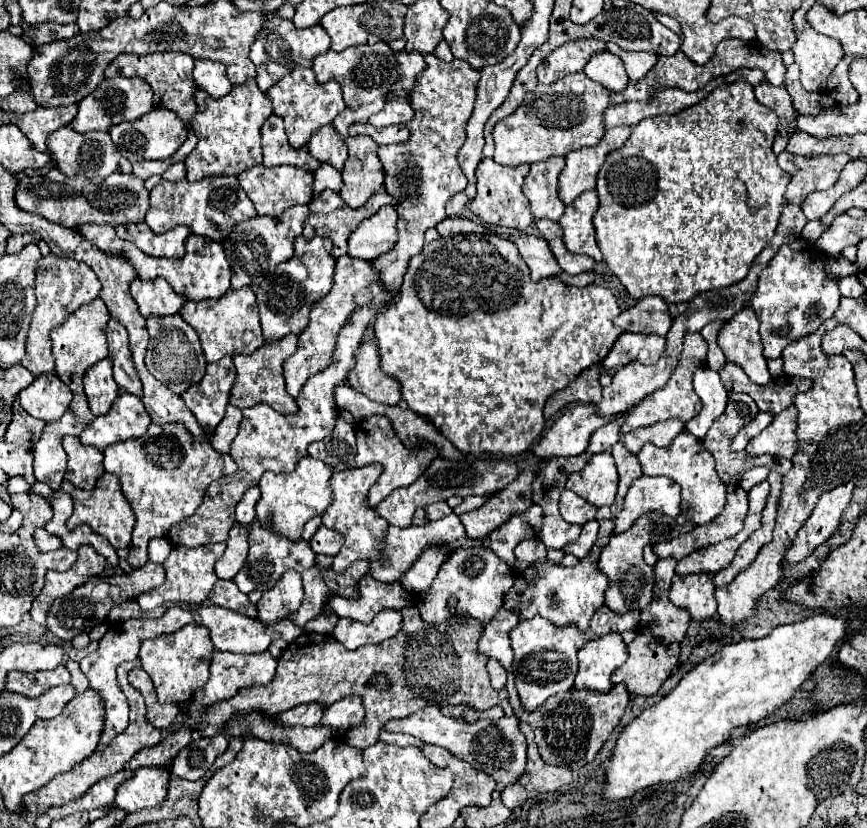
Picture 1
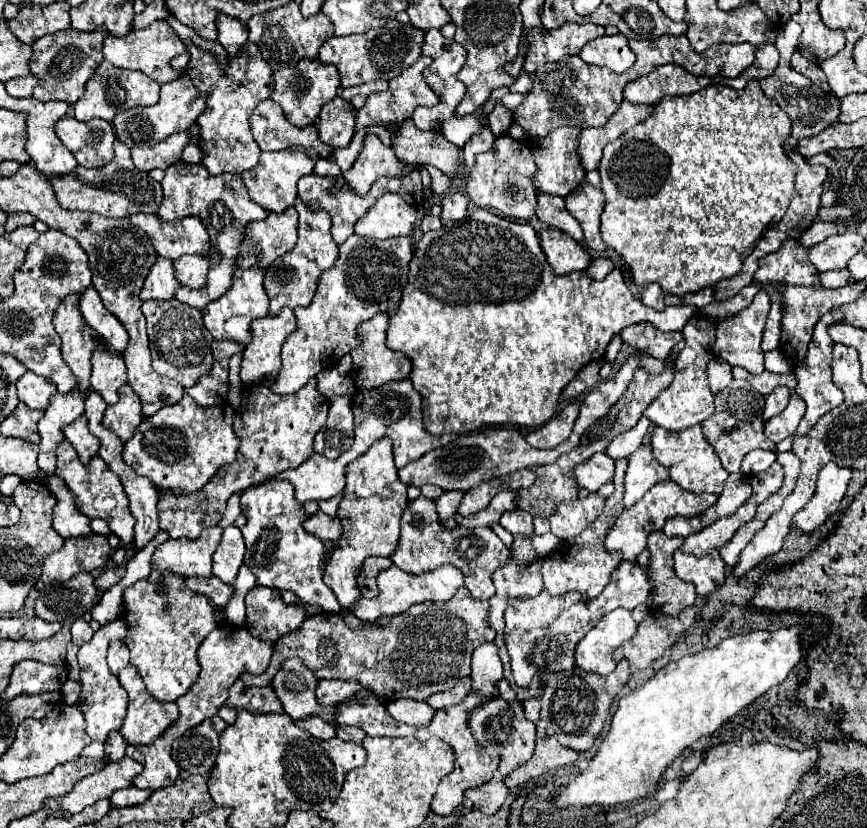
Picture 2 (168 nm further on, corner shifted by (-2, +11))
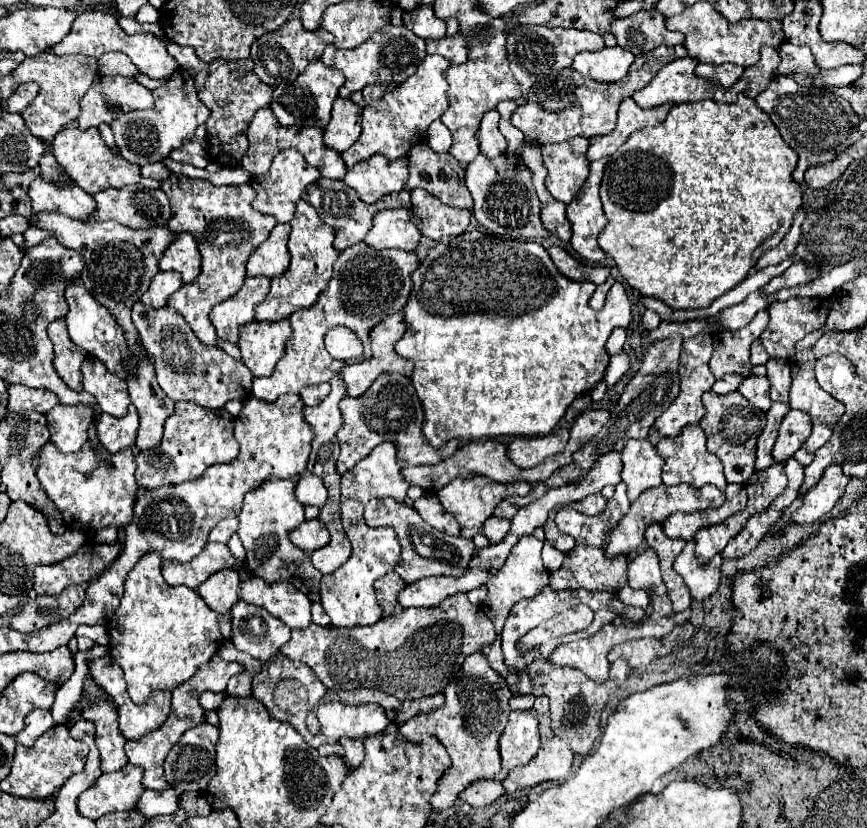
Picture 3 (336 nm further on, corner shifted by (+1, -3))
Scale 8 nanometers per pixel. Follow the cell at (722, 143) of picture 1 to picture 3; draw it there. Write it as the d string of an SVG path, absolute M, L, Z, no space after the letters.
M739 96L739 100L733 102L733 104L715 102L715 100L675 104L669 110L665 122L661 122L659 126L649 126L649 128L643 128L643 130L635 132L611 156L611 160L605 168L603 182L601 182L601 200L603 200L603 210L605 210L609 222L607 222L605 230L599 236L599 246L603 248L605 254L609 254L617 262L617 266L619 266L623 278L627 280L627 284L631 288L635 288L637 292L641 292L643 296L659 298L667 306L671 306L673 310L707 308L707 306L711 306L711 302L715 298L719 298L721 294L735 288L741 280L745 280L745 276L757 264L761 254L769 248L775 248L783 240L783 236L789 232L789 228L793 224L793 216L795 216L797 208L803 204L803 190L793 180L793 170L795 170L797 160L799 160L797 152L785 144L779 130L771 122L771 118L763 110L759 110L755 100L749 98L749 96Z

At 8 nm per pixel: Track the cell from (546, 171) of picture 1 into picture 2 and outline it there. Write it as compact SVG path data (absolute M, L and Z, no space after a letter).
M560 128L560 130L554 130L552 134L548 134L546 138L532 140L530 148L534 154L534 162L536 162L536 174L532 178L532 184L538 192L564 198L578 186L578 182L582 182L584 168L580 166L580 160L576 156L578 134L580 134L580 130L576 130L576 128Z

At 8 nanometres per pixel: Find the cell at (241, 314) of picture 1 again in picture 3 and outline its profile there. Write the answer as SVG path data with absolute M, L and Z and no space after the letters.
M255 276L245 278L243 288L225 302L219 302L211 312L211 322L217 328L217 336L237 344L239 340L239 326L253 322L255 306L267 296L269 292L269 278Z

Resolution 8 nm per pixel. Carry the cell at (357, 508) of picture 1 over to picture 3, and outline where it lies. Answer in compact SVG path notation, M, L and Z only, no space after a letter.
M383 442L373 452L363 458L355 468L341 476L341 520L343 530L353 546L351 558L337 568L333 574L323 576L321 580L321 604L333 626L353 628L353 626L371 626L381 618L381 608L375 598L373 582L395 568L399 562L401 546L391 528L369 528L363 520L363 508L371 498L395 498L397 502L405 500L409 484L403 480L401 466L397 464L397 448L393 442Z

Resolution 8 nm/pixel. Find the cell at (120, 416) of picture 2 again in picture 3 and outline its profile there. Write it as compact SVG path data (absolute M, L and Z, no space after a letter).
M129 406L127 414L123 418L115 418L115 416L101 412L97 416L95 428L97 428L97 436L99 436L99 442L103 444L103 448L107 452L115 454L115 452L135 444L139 418L137 418L137 412L133 406Z

